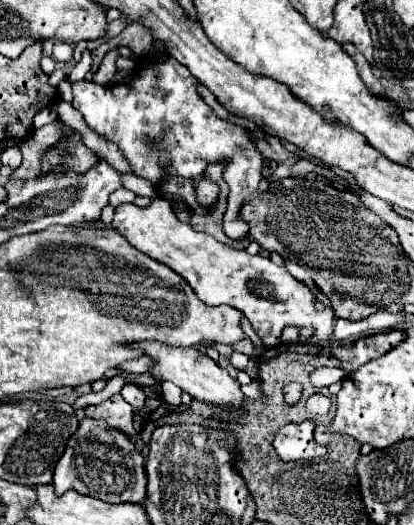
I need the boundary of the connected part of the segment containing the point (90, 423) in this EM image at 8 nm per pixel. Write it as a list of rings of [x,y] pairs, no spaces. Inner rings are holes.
[[[83,418],[77,432],[67,440],[65,452],[55,464],[53,472],[55,494],[65,494],[67,490],[77,490],[91,498],[99,498],[109,504],[143,504],[147,494],[147,474],[145,474],[145,454],[123,436],[117,428],[107,428],[105,420]]]

